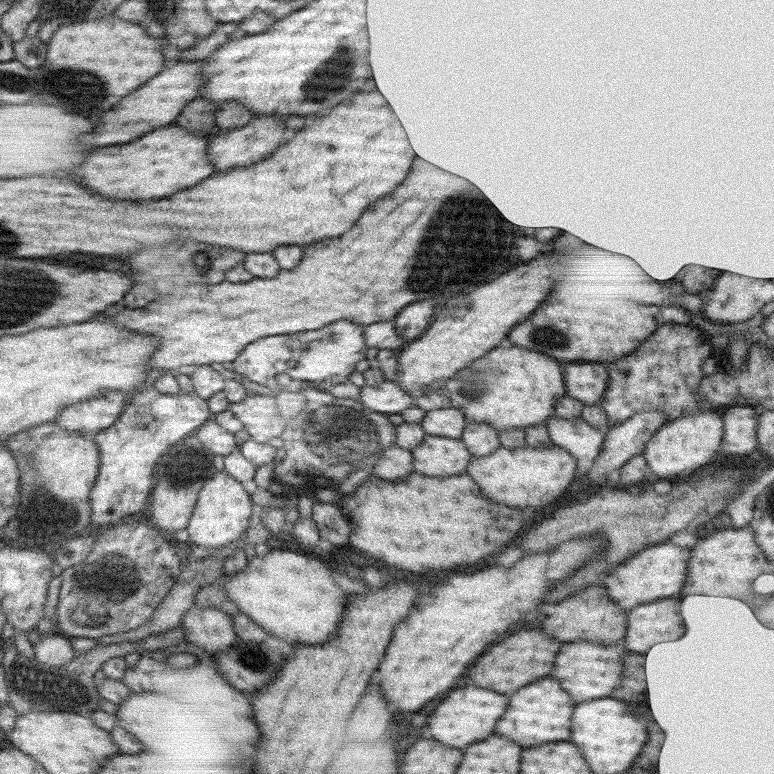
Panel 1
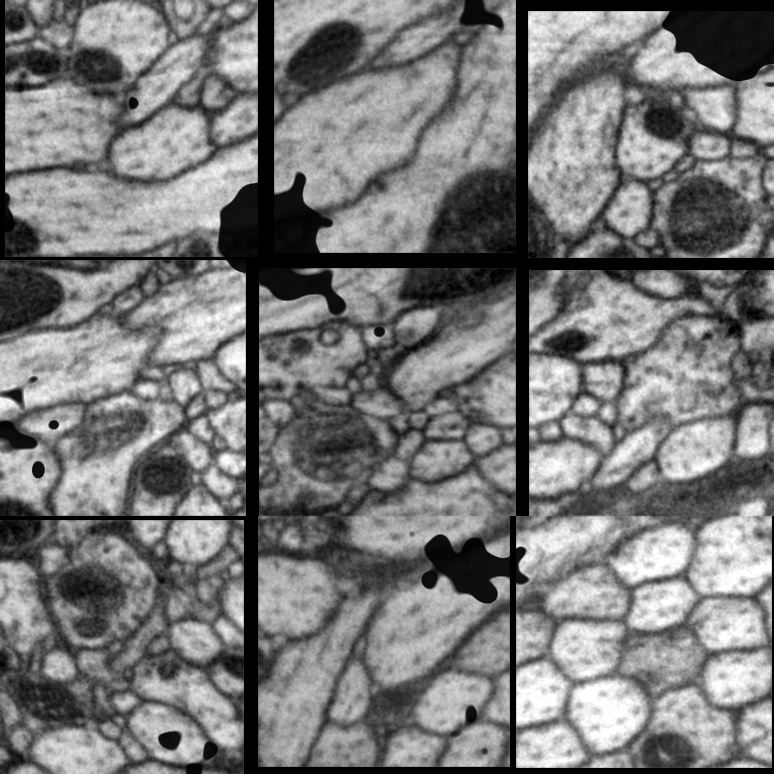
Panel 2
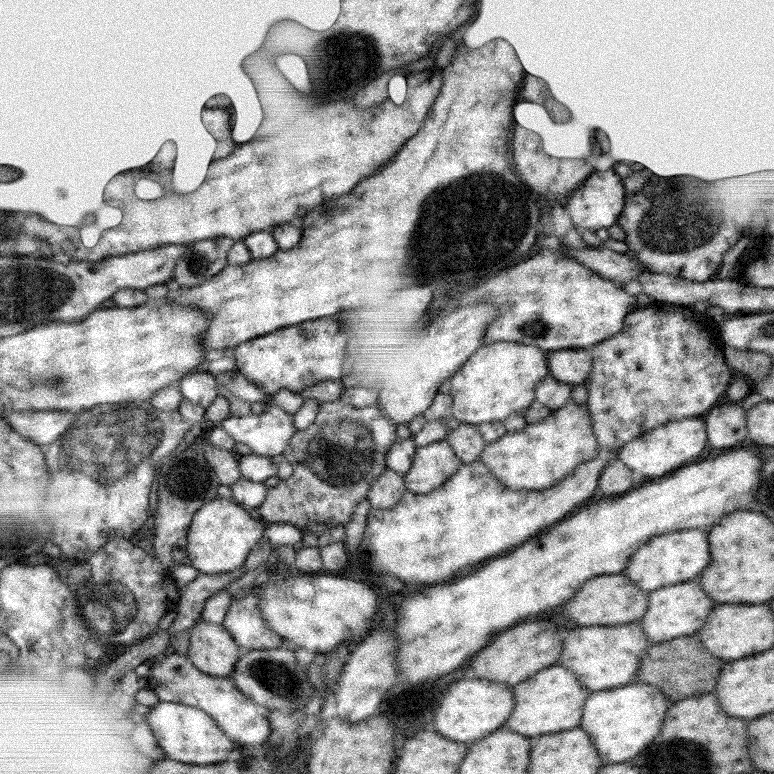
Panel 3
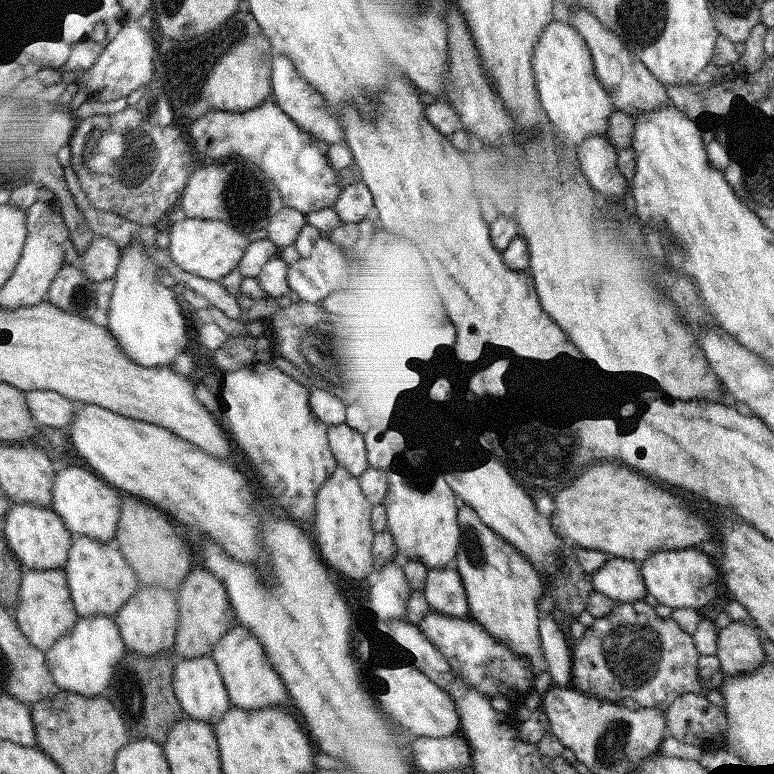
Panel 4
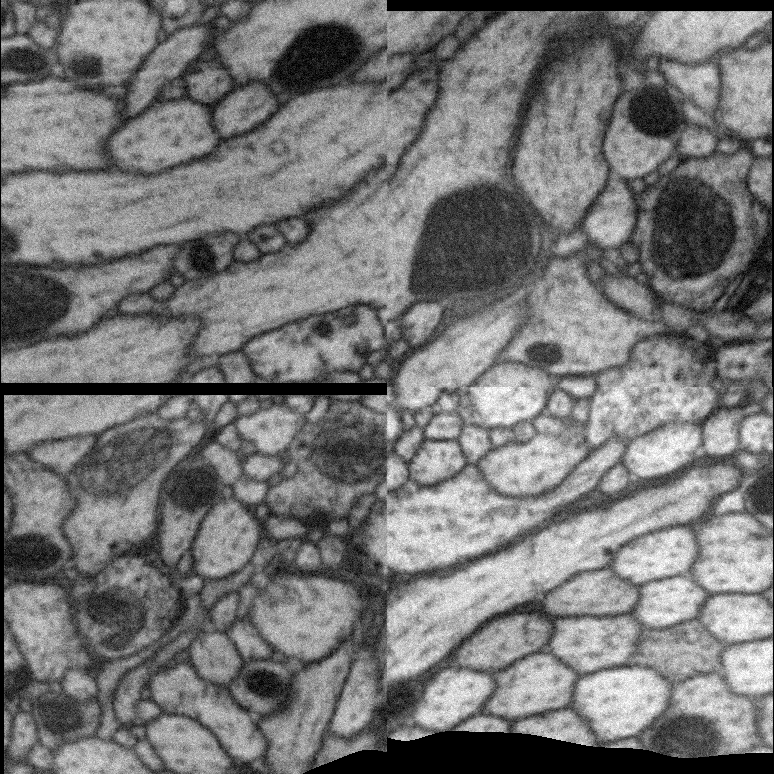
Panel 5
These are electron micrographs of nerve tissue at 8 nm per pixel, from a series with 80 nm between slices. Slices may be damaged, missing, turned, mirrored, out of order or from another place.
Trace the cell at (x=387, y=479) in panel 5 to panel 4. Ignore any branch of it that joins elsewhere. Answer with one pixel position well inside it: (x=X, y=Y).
(x=329, y=409)

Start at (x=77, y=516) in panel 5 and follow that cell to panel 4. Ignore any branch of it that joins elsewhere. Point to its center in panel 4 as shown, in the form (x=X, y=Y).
(x=296, y=162)

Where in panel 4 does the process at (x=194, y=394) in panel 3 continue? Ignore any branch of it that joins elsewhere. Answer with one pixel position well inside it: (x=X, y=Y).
(x=354, y=202)

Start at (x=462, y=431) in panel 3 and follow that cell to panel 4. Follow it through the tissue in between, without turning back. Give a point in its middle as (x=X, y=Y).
(x=373, y=484)

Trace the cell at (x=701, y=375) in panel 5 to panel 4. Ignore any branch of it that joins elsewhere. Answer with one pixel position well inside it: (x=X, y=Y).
(x=487, y=664)

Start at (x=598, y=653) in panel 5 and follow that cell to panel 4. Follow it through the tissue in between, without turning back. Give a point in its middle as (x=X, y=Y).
(x=148, y=621)

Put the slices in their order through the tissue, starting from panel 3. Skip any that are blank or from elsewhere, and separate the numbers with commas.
3, 5, 2, 1, 4

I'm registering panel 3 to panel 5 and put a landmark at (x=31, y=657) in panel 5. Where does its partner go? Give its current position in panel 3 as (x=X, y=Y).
(x=24, y=645)

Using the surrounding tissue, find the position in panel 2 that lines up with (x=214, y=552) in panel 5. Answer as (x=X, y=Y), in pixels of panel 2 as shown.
(x=188, y=541)

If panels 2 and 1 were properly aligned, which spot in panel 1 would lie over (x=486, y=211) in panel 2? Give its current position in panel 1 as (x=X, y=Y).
(x=457, y=222)

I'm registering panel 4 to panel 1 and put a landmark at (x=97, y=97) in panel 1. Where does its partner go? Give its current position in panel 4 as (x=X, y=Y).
(x=638, y=38)

